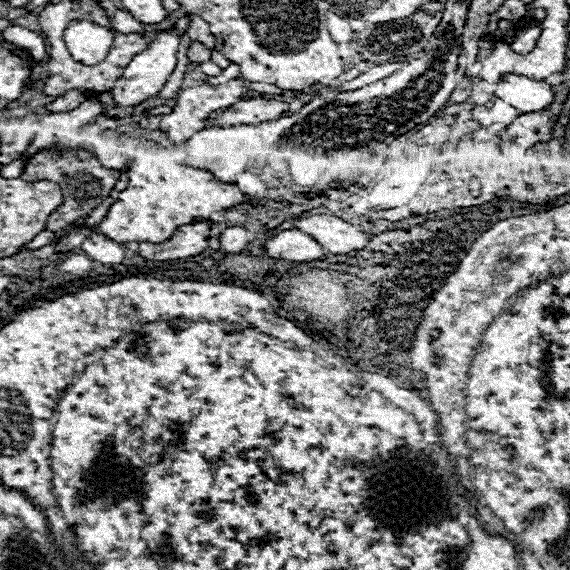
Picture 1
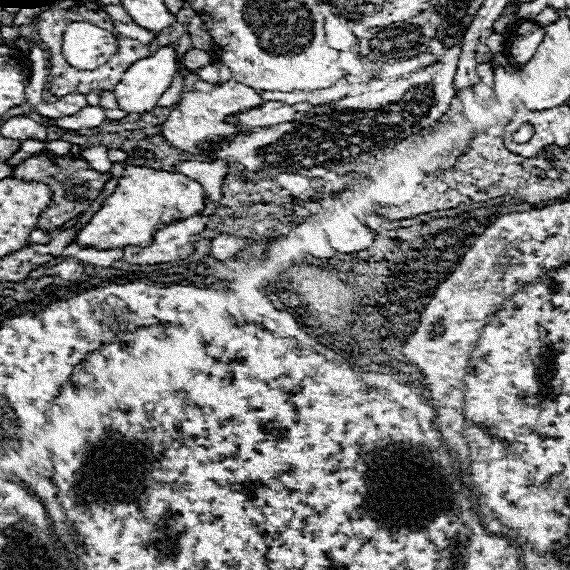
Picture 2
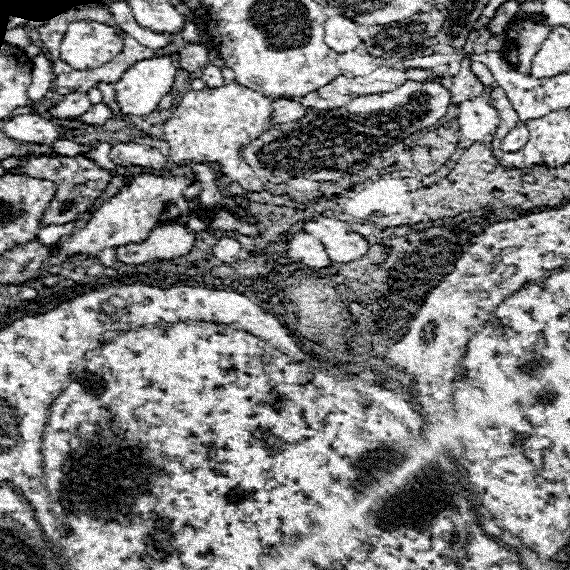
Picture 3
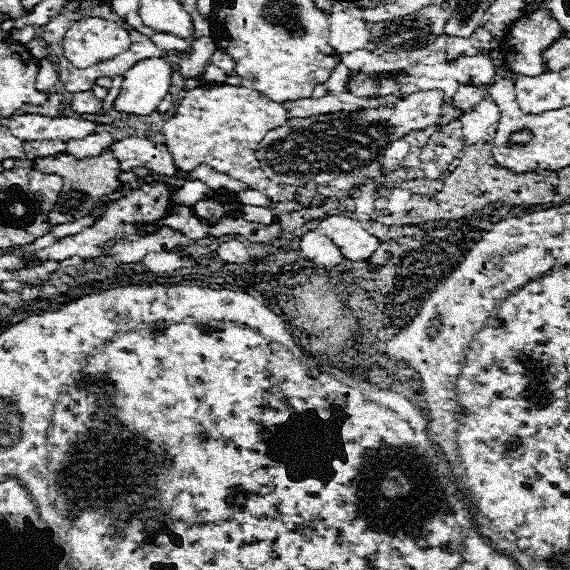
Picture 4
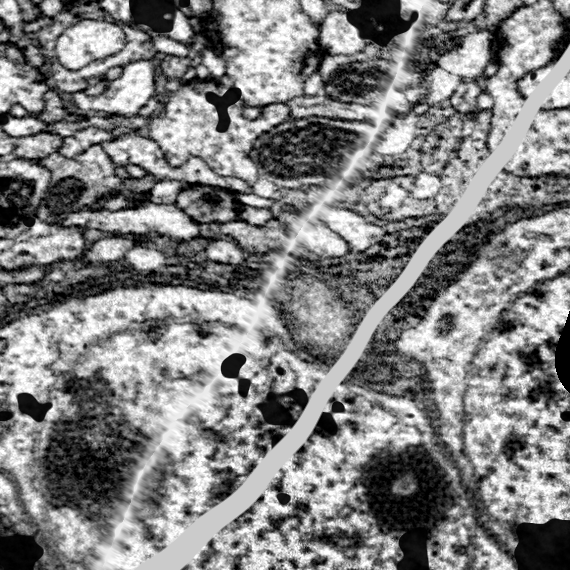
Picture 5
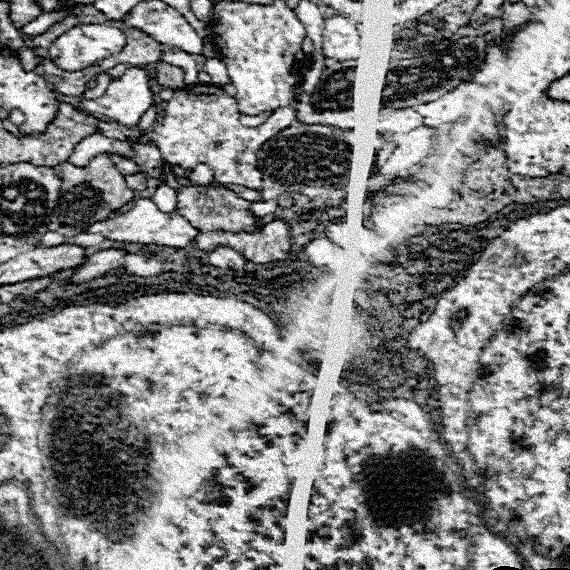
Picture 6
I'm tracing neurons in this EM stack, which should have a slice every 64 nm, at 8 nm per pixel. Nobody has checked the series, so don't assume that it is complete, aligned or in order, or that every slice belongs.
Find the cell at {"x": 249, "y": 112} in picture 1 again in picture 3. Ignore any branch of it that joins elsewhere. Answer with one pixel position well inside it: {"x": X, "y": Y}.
{"x": 284, "y": 112}

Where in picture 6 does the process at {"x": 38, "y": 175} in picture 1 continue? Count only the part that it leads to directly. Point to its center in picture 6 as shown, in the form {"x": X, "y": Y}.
{"x": 89, "y": 195}

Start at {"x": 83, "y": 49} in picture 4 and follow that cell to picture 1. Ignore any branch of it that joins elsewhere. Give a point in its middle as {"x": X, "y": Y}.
{"x": 86, "y": 41}

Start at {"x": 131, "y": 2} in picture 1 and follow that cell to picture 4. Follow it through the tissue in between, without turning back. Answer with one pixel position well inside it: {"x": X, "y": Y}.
{"x": 159, "y": 9}

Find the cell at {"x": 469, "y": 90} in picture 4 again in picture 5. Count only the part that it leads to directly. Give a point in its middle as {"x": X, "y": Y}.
{"x": 464, "y": 101}

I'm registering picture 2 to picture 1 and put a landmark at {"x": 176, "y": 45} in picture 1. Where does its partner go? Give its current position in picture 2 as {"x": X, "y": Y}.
{"x": 175, "y": 49}

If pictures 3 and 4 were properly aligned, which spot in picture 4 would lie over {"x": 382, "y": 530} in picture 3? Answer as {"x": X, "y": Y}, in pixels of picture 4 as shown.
{"x": 378, "y": 533}

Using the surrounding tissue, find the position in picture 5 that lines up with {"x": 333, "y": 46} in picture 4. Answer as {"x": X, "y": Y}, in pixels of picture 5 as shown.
{"x": 324, "y": 45}

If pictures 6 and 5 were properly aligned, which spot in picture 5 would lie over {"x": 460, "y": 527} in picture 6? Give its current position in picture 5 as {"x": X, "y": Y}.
{"x": 459, "y": 530}

